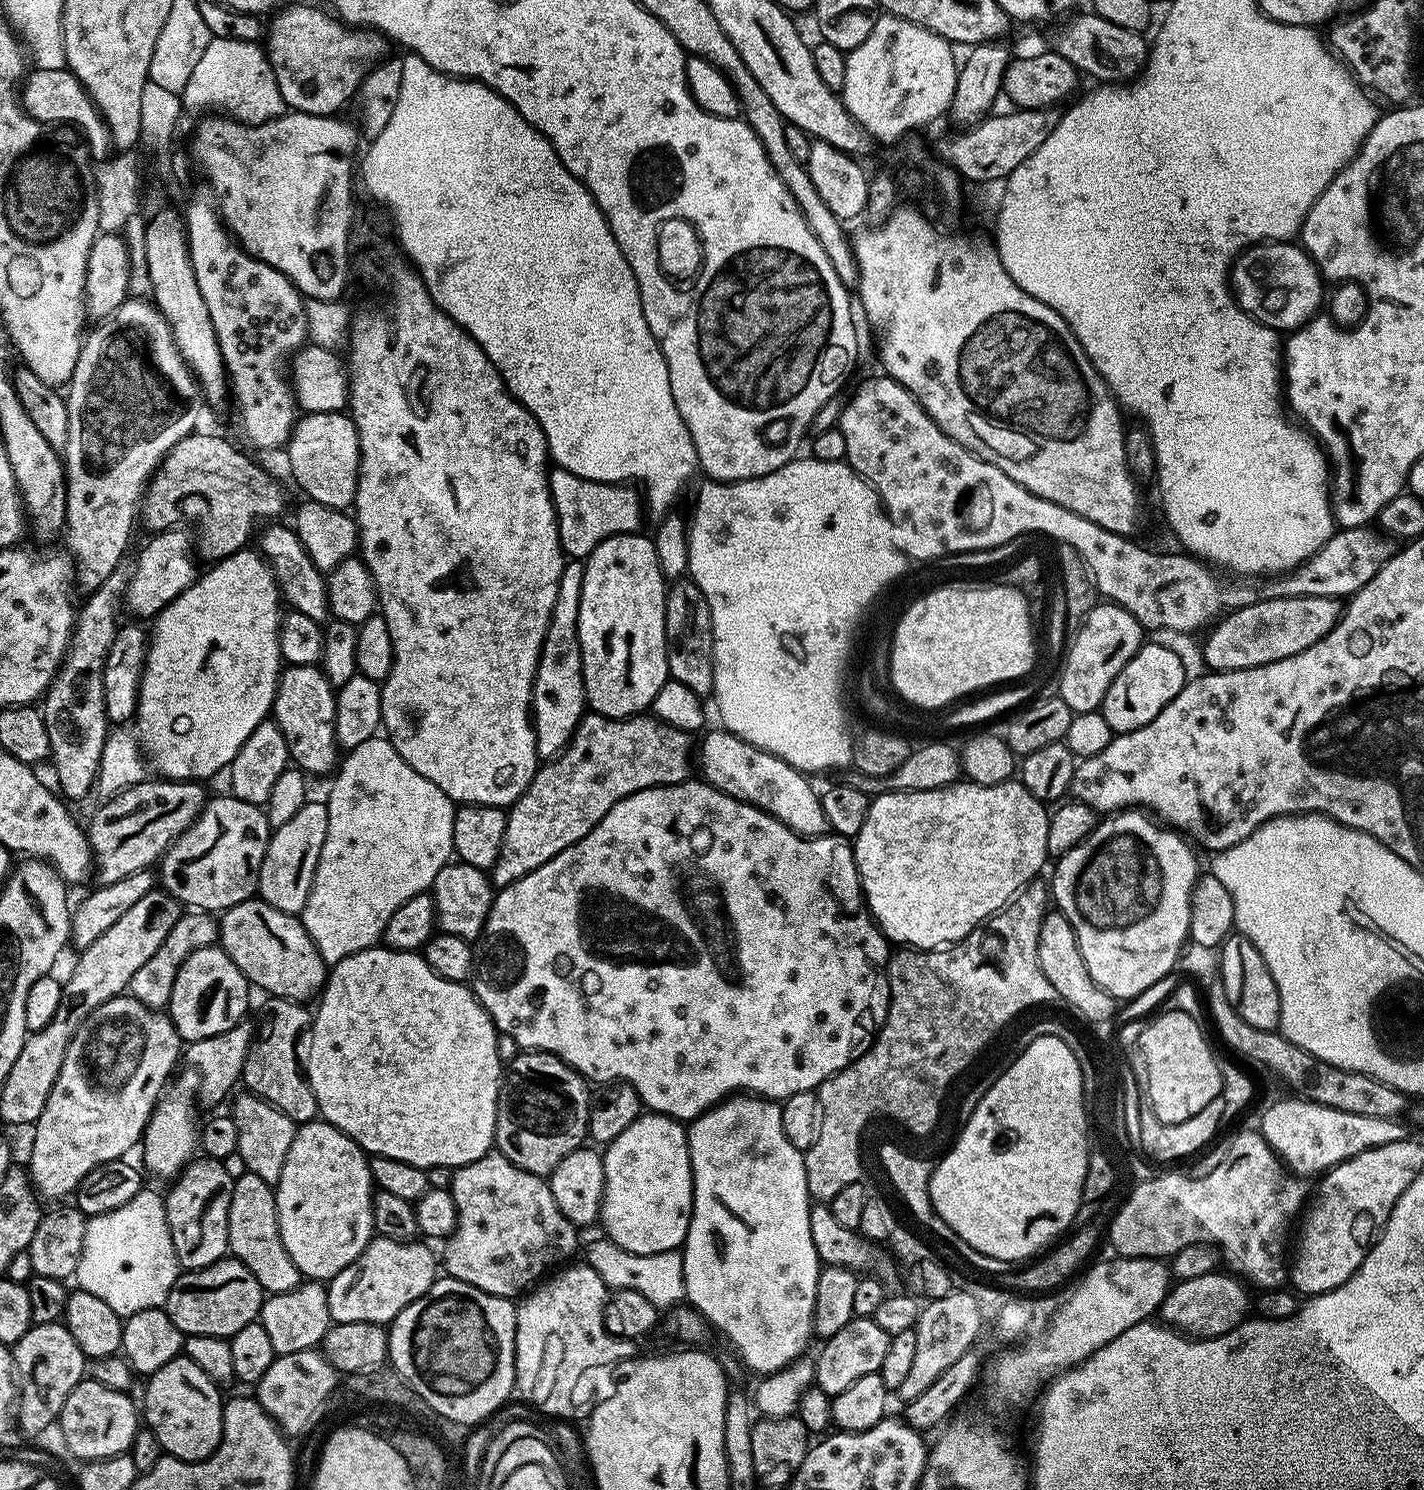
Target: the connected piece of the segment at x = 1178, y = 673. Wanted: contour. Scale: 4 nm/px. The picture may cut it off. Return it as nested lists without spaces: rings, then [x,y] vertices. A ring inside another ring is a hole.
[[[1145,642],[1136,651],[1134,658],[1122,666],[1118,678],[1110,682],[1110,690],[1106,690],[1102,705],[1106,722],[1110,722],[1116,734],[1138,730],[1146,726],[1146,722],[1158,718],[1160,711],[1183,690],[1185,683],[1183,658],[1164,644]]]

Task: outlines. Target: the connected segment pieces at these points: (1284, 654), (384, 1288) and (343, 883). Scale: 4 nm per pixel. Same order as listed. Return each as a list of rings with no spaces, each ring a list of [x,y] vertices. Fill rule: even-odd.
[[[1283,596],[1259,599],[1217,619],[1204,640],[1204,660],[1214,672],[1233,672],[1266,666],[1290,658],[1318,642],[1339,622],[1344,604],[1335,596]]]
[[[376,1236],[368,1243],[366,1250],[350,1262],[333,1278],[327,1281],[328,1305],[333,1321],[370,1322],[391,1325],[393,1318],[410,1302],[422,1298],[426,1290],[438,1279],[438,1256],[427,1248],[427,1243],[416,1240],[395,1240]]]
[[[375,734],[361,745],[354,746],[346,752],[339,761],[332,780],[332,793],[326,797],[328,805],[328,825],[326,826],[326,842],[322,842],[322,854],[318,858],[318,866],[314,870],[314,882],[310,886],[310,894],[306,898],[306,906],[298,913],[300,921],[304,923],[306,934],[310,936],[318,954],[324,959],[325,965],[331,966],[342,962],[350,954],[358,954],[367,948],[375,948],[381,943],[384,927],[390,922],[394,910],[402,906],[402,902],[410,902],[410,898],[423,896],[431,889],[434,878],[438,878],[438,870],[442,870],[453,859],[452,843],[454,842],[454,818],[457,805],[430,782],[430,778],[422,778],[418,770],[414,770],[394,750],[394,746],[383,735]]]

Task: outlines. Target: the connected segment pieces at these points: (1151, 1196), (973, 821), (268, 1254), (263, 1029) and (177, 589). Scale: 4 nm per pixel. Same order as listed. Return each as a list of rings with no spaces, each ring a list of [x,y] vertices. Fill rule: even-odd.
[[[1252,1130],[1252,1132],[1236,1132],[1233,1135],[1233,1146],[1226,1158],[1206,1178],[1192,1178],[1183,1171],[1168,1172],[1165,1171],[1162,1175],[1155,1179],[1153,1184],[1145,1184],[1143,1187],[1133,1188],[1127,1193],[1128,1201],[1118,1208],[1116,1212],[1119,1219],[1116,1221],[1116,1226],[1110,1230],[1110,1237],[1112,1237],[1112,1244],[1117,1248],[1117,1253],[1120,1256],[1154,1256],[1157,1258],[1171,1258],[1175,1256],[1178,1250],[1182,1250],[1191,1244],[1211,1244],[1215,1246],[1226,1265],[1229,1273],[1235,1274],[1243,1278],[1249,1285],[1257,1284],[1257,1289],[1267,1290],[1270,1288],[1282,1288],[1289,1283],[1289,1252],[1290,1252],[1290,1238],[1288,1242],[1288,1231],[1293,1231],[1294,1222],[1292,1226],[1292,1219],[1301,1215],[1302,1209],[1305,1207],[1306,1201],[1310,1196],[1310,1188],[1308,1192],[1309,1181],[1301,1178],[1295,1174],[1289,1174],[1284,1165],[1280,1163],[1280,1157],[1276,1155],[1271,1146],[1267,1144],[1259,1131]]]
[[[1016,778],[994,786],[957,782],[947,784],[945,788],[939,788],[938,790],[886,791],[873,795],[868,805],[866,822],[862,822],[862,830],[858,830],[858,834],[854,838],[854,851],[856,854],[856,869],[860,875],[860,886],[864,890],[864,902],[868,911],[872,914],[872,919],[880,927],[881,934],[893,945],[921,950],[939,950],[966,938],[966,934],[970,934],[975,928],[979,928],[989,916],[993,916],[995,912],[1005,907],[1021,888],[1025,888],[1031,880],[1035,880],[1041,875],[1040,871],[1043,870],[1044,863],[1049,863],[1050,860],[1048,847],[1046,846],[1049,815],[1050,812],[1045,801],[1034,798],[1034,794],[1030,794],[1030,790],[1026,790],[1026,786]]]
[[[250,1171],[242,1174],[242,1178],[232,1181],[228,1215],[228,1250],[235,1259],[243,1262],[246,1270],[254,1274],[254,1278],[258,1278],[265,1293],[289,1292],[302,1282],[298,1266],[290,1262],[290,1254],[286,1254],[286,1246],[282,1246],[273,1185],[262,1182],[258,1174]]]
[[[268,996],[254,1019],[252,1041],[246,1054],[242,1084],[251,1095],[262,1098],[270,1106],[282,1110],[298,1126],[317,1119],[318,1109],[314,1090],[310,1086],[302,1060],[296,1057],[296,1043],[300,1032],[307,1033],[313,1013],[304,1009],[298,1000],[287,1000],[281,996]]]
[[[183,527],[169,528],[167,532],[155,533],[152,541],[140,552],[140,557],[135,557],[132,577],[128,583],[128,589],[124,592],[123,607],[133,612],[133,617],[155,616],[162,611],[182,590],[186,590],[196,580],[198,567],[196,568],[197,553],[194,551],[194,540],[188,536]]]

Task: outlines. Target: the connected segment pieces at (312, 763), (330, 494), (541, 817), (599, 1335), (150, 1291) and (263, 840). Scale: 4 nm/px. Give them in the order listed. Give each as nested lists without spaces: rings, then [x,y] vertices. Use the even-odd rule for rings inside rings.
[[[290,664],[281,671],[271,715],[282,730],[282,738],[286,738],[291,763],[309,777],[327,777],[338,764],[334,726],[336,695],[332,684],[317,665]]]
[[[309,412],[301,415],[292,428],[292,437],[288,439],[288,468],[296,479],[296,484],[305,493],[307,499],[322,502],[322,506],[348,510],[355,505],[356,487],[360,477],[360,443],[356,433],[356,424],[351,415],[339,412]]]
[[[589,711],[578,722],[578,726],[572,735],[572,741],[565,746],[563,752],[561,752],[559,756],[549,759],[537,767],[536,774],[528,784],[527,790],[516,799],[515,804],[507,809],[508,821],[506,822],[506,834],[502,838],[502,850],[500,851],[500,856],[494,862],[494,866],[490,869],[490,879],[493,885],[495,885],[497,889],[510,886],[518,878],[522,878],[526,874],[533,872],[538,866],[550,862],[550,858],[554,858],[562,850],[566,850],[566,846],[578,842],[590,829],[594,826],[598,826],[598,822],[602,822],[604,815],[622,798],[626,798],[630,794],[641,792],[647,788],[660,788],[663,784],[680,784],[682,781],[689,779],[688,759],[690,759],[691,756],[693,759],[694,756],[694,740],[693,744],[692,740],[693,737],[689,735],[689,733],[678,730],[666,722],[657,720],[656,717],[651,714],[629,716],[626,720],[615,720],[609,716],[599,716],[597,712]]]
[[[588,1263],[575,1264],[561,1267],[552,1274],[557,1276],[549,1275],[543,1281],[544,1288],[533,1287],[516,1304],[515,1391],[521,1392],[525,1396],[521,1397],[533,1409],[541,1408],[546,1415],[556,1416],[552,1418],[559,1418],[564,1422],[577,1422],[576,1420],[580,1419],[583,1421],[591,1416],[596,1405],[610,1398],[610,1394],[616,1388],[612,1367],[633,1359],[628,1353],[628,1340],[610,1334],[604,1325],[604,1305],[608,1302],[610,1289],[604,1285],[600,1275]]]
[[[144,1186],[138,1194],[134,1194],[134,1198],[130,1198],[130,1202],[126,1202],[126,1206],[118,1206],[118,1210],[88,1217],[86,1238],[82,1242],[82,1254],[74,1280],[82,1290],[102,1298],[102,1302],[106,1302],[106,1306],[110,1306],[114,1314],[127,1318],[138,1314],[138,1310],[164,1308],[181,1271],[174,1242],[170,1238],[170,1226],[166,1218],[164,1196],[161,1193],[151,1192],[148,1186]]]
[[[225,794],[225,796],[213,795],[201,810],[200,815],[196,817],[196,821],[186,829],[186,831],[177,838],[170,847],[164,851],[163,856],[158,861],[158,884],[165,892],[169,892],[174,899],[180,901],[181,905],[191,906],[196,910],[203,910],[209,914],[223,913],[225,908],[233,908],[238,906],[238,902],[246,902],[253,899],[257,895],[260,887],[260,871],[262,870],[262,858],[266,858],[266,846],[268,845],[268,837],[270,835],[270,825],[265,809],[259,804],[251,804],[250,802],[242,802],[236,796]]]

